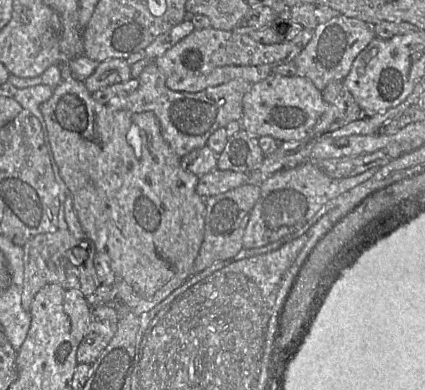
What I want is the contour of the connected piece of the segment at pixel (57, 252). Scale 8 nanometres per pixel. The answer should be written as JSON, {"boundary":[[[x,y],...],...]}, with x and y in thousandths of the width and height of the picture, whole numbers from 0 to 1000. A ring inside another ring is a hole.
{"boundary":[[[136,587],[127,595],[89,600],[54,631],[56,708],[49,779],[56,795],[71,800],[80,759],[113,728],[134,728],[153,741],[179,741],[198,759],[207,759],[226,744],[238,726],[221,687],[224,649],[212,649],[188,682],[176,682],[162,667],[162,641],[205,615],[209,613],[176,610],[160,587]]]}

